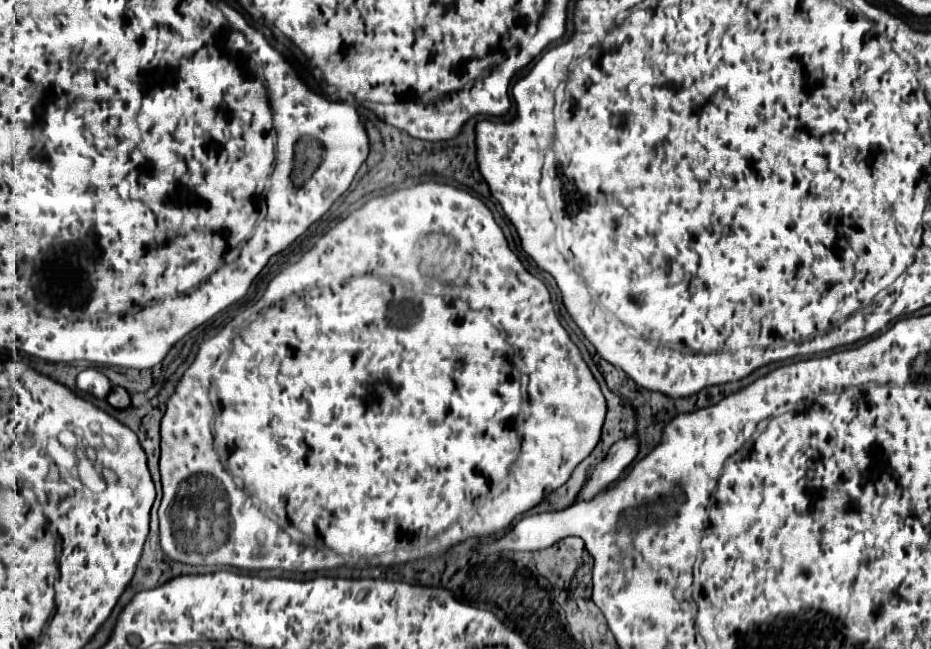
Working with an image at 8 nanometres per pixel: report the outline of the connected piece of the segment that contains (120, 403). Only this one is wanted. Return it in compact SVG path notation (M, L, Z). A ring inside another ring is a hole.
M113 387L111 393L107 395L107 401L117 409L125 409L125 407L131 405L131 397L123 387Z

